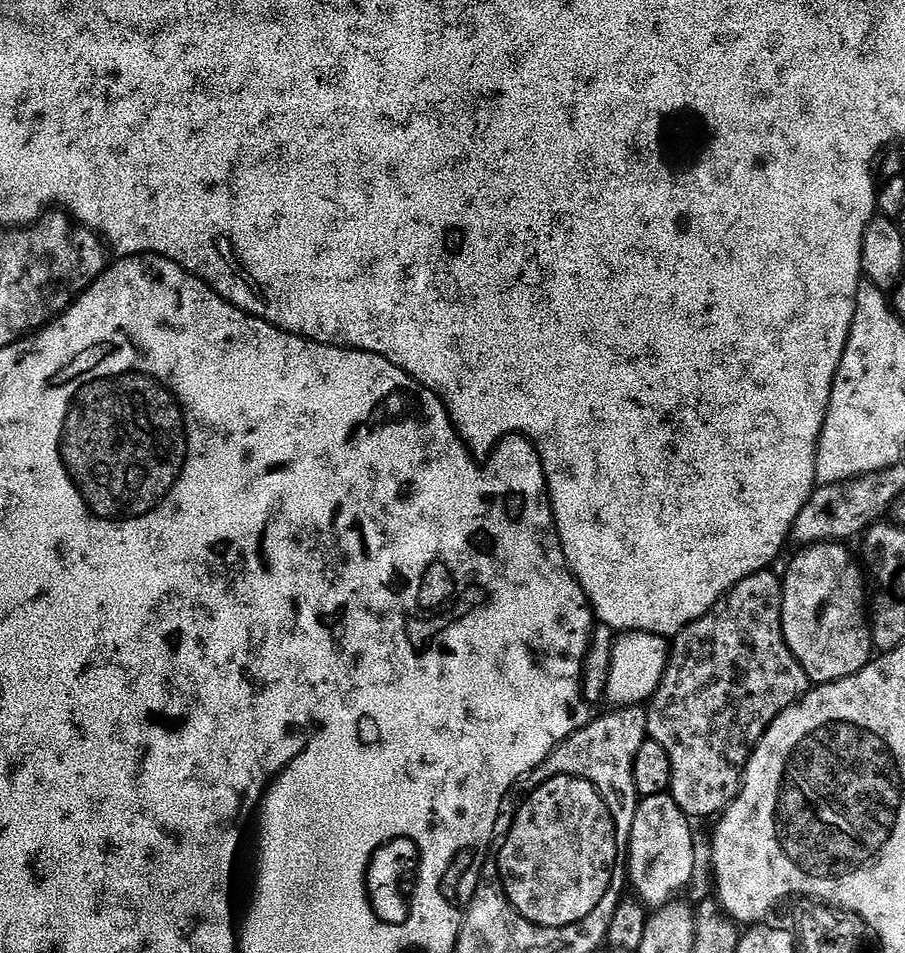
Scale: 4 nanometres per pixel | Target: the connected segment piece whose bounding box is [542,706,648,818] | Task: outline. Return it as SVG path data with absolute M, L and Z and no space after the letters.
M640 706L617 707L608 711L605 716L590 721L585 728L573 731L544 761L542 768L548 774L579 776L581 780L590 782L609 808L618 812L620 808L621 814L628 818L638 803L632 767L636 752L645 742L648 718Z

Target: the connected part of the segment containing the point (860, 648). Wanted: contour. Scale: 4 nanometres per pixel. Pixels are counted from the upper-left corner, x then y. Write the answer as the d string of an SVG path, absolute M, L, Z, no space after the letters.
M832 541L800 551L783 573L783 636L805 675L815 685L853 676L872 658L871 631L866 617L866 582L847 545Z

